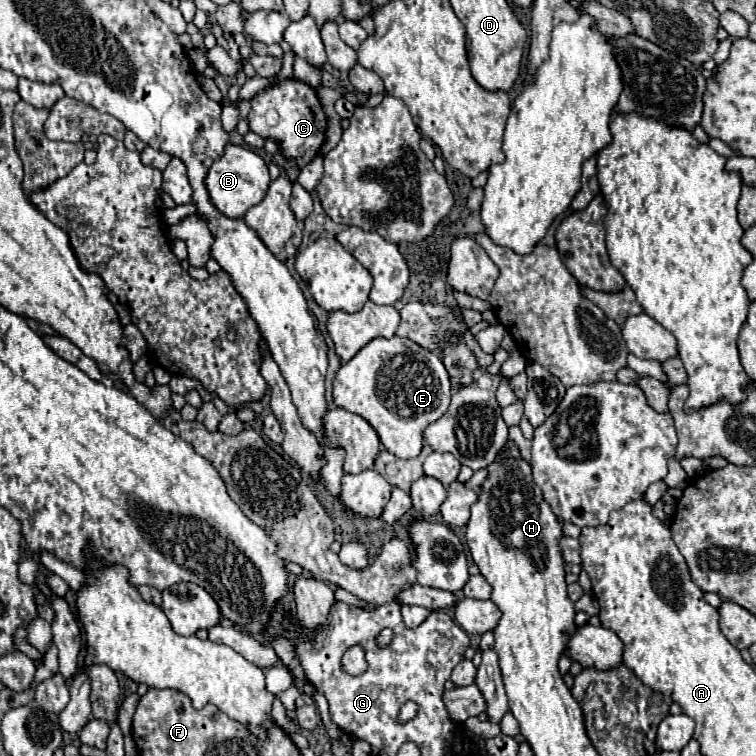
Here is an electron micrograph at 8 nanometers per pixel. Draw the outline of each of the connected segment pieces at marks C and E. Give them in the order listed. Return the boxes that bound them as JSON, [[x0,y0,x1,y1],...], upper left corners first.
[[250,80,326,168],[334,336,450,458]]

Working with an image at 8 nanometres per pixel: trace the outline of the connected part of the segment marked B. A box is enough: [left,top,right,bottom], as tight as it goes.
[204,144,270,220]

